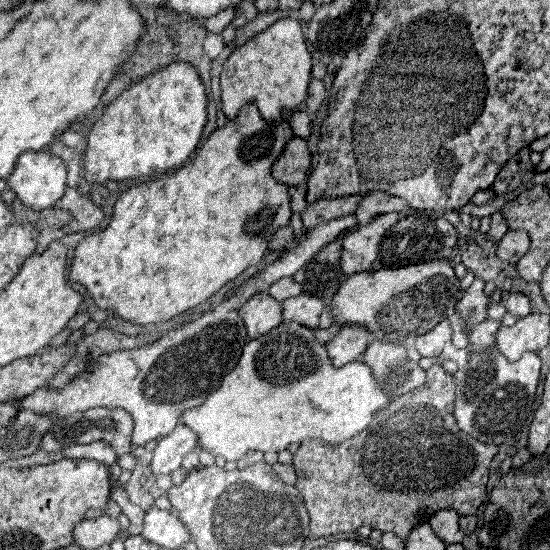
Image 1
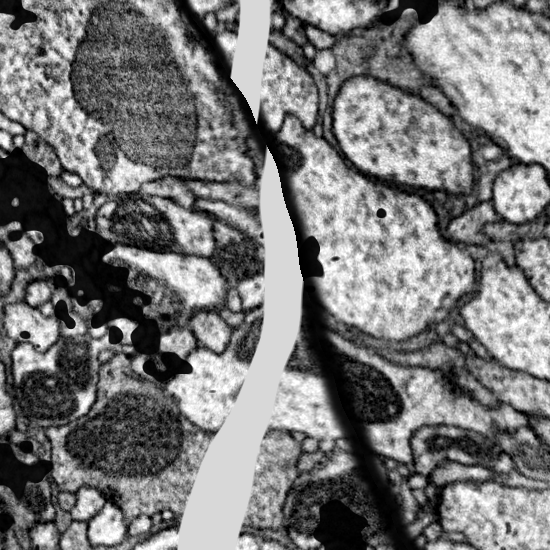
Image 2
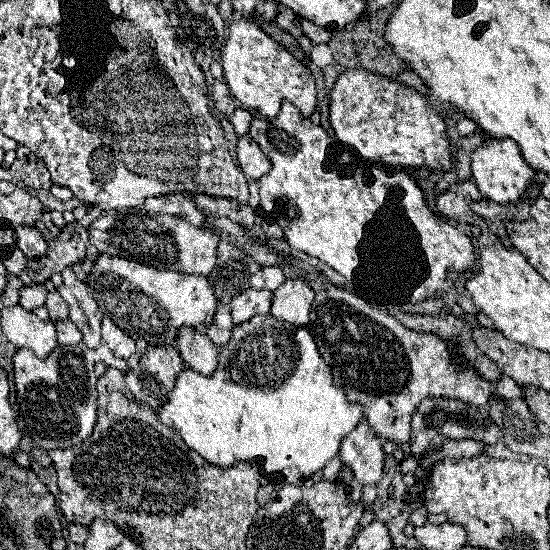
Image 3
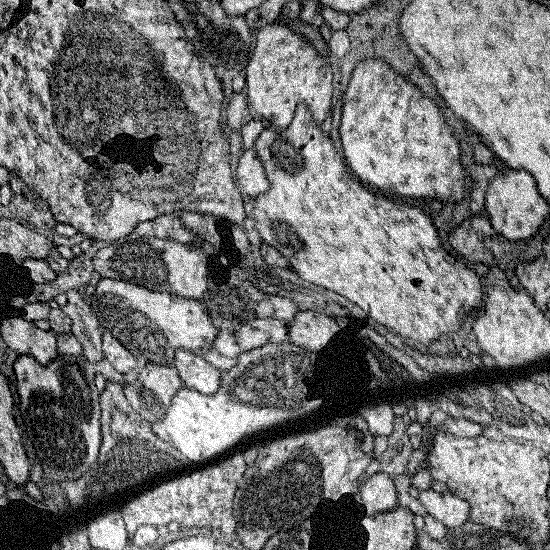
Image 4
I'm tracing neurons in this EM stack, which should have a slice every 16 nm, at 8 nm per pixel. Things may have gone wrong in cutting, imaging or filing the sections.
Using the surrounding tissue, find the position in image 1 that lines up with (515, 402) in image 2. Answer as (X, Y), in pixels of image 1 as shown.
(31, 387)

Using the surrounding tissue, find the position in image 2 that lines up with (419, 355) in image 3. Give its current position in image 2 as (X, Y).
(408, 389)

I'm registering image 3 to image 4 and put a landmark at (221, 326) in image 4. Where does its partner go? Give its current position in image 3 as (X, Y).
(221, 299)

